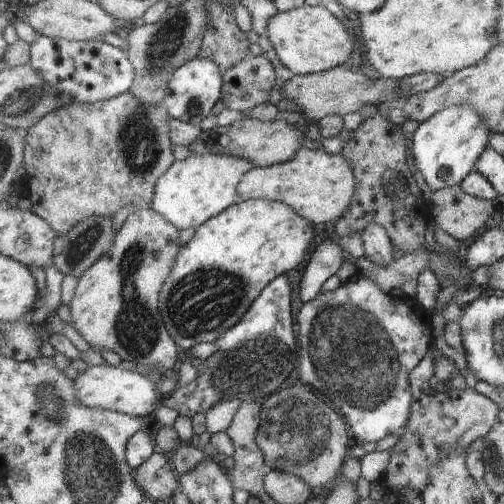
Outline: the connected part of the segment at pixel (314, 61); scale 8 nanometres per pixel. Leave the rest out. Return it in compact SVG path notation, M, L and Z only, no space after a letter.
M321 4L276 12L267 22L267 38L271 42L272 55L276 55L294 75L332 72L341 66L346 67L354 47L350 37L343 24Z

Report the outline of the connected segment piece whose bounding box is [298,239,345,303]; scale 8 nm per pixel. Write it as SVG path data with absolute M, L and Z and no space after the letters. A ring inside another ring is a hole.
M326 239L316 246L298 285L298 296L302 303L313 300L320 292L321 284L339 270L344 256L345 252L331 242L331 239Z

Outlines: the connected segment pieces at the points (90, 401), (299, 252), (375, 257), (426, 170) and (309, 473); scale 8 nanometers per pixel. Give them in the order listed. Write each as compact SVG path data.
M103 362L101 365L90 367L89 370L81 372L73 384L81 404L89 408L102 408L133 416L147 416L161 405L162 396L157 391L157 383L149 376L126 370L121 365L111 366Z
M274 200L240 201L200 224L181 248L167 288L159 296L171 338L186 350L199 343L213 343L221 332L239 323L266 284L305 258L311 240L310 223Z
M367 224L361 232L363 257L369 258L377 266L389 266L396 253L392 248L389 238L377 224Z
M448 106L435 112L413 132L411 152L415 167L431 191L457 186L473 171L475 160L488 147L489 130L471 106Z
M303 383L289 386L279 392L264 397L259 403L259 424L255 435L255 446L262 454L264 466L268 470L280 470L301 478L313 492L328 489L340 474L340 468L351 444L348 426L333 406L323 402L313 390Z

